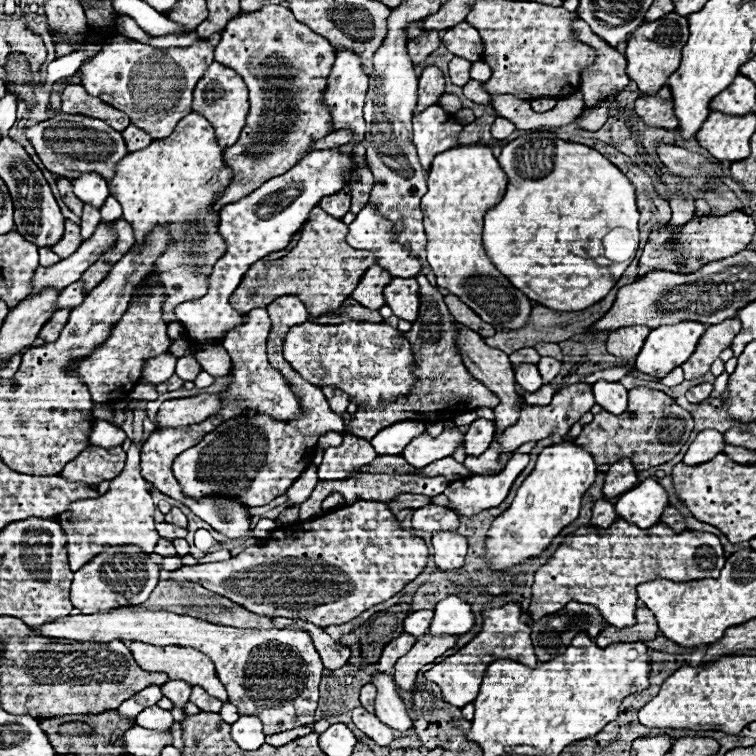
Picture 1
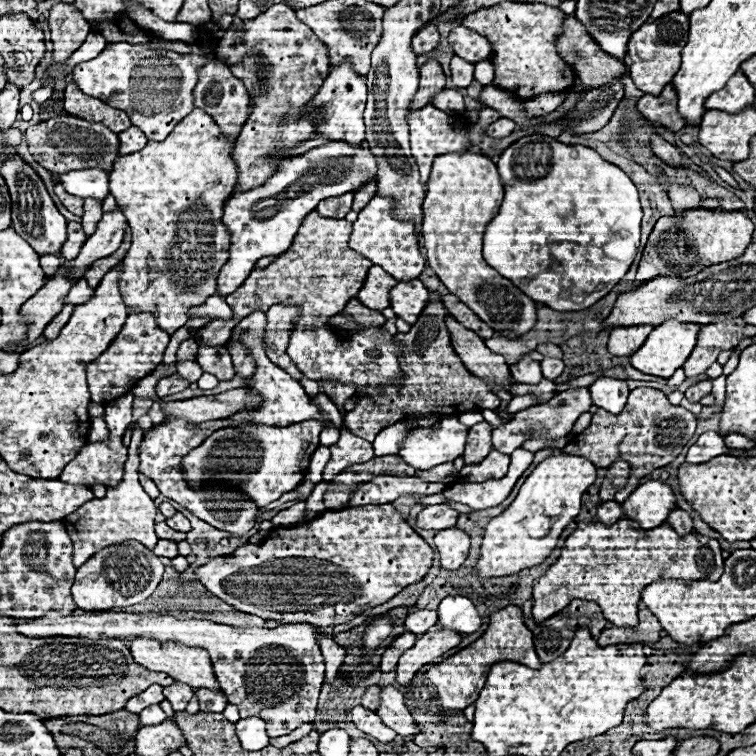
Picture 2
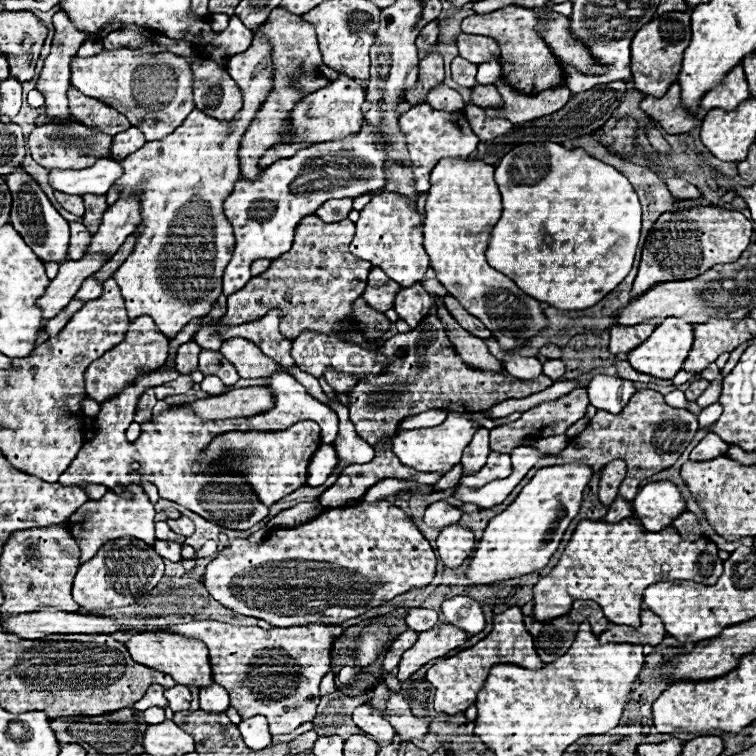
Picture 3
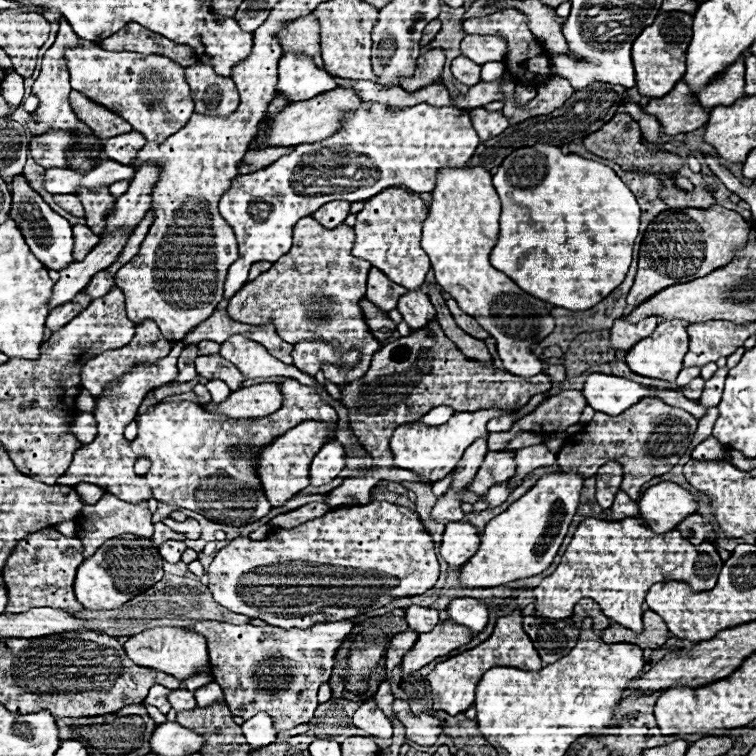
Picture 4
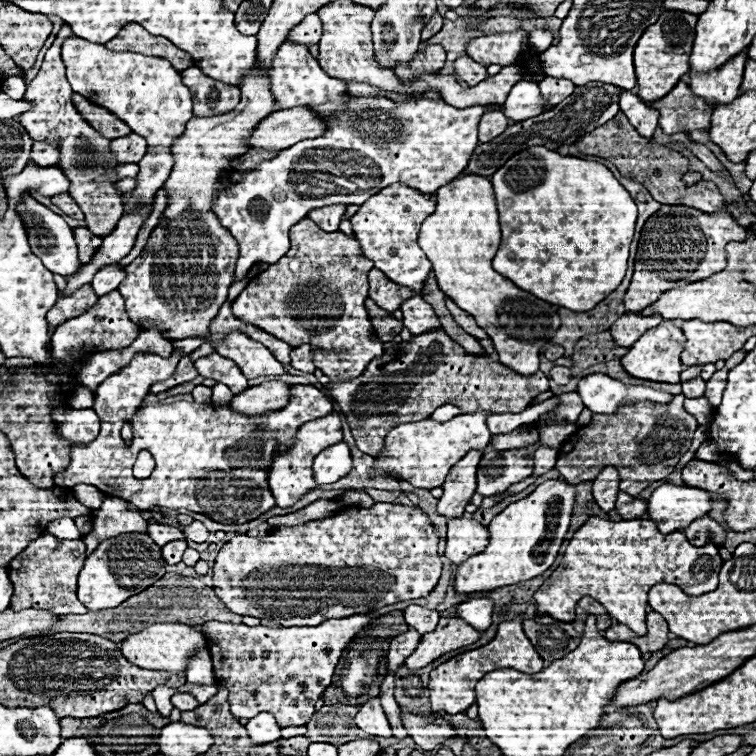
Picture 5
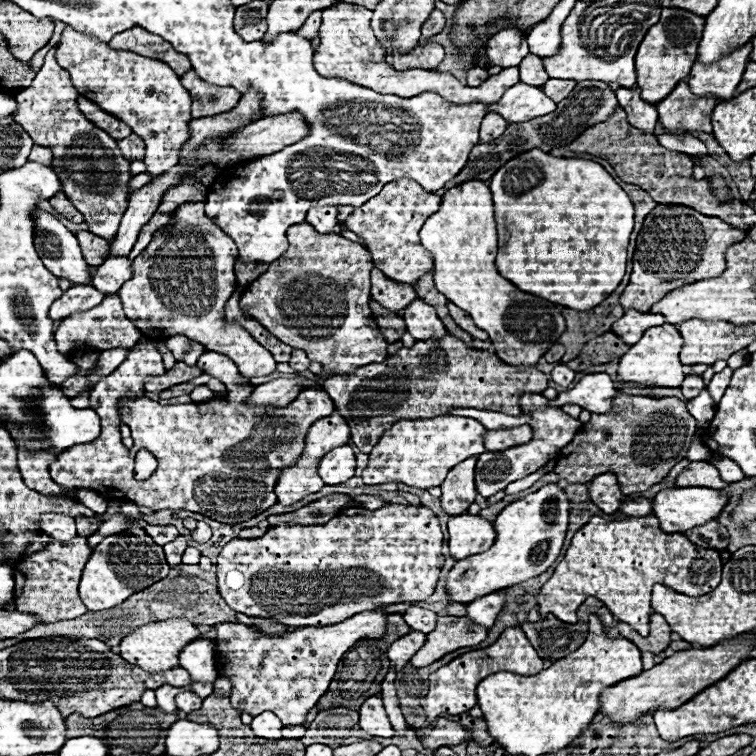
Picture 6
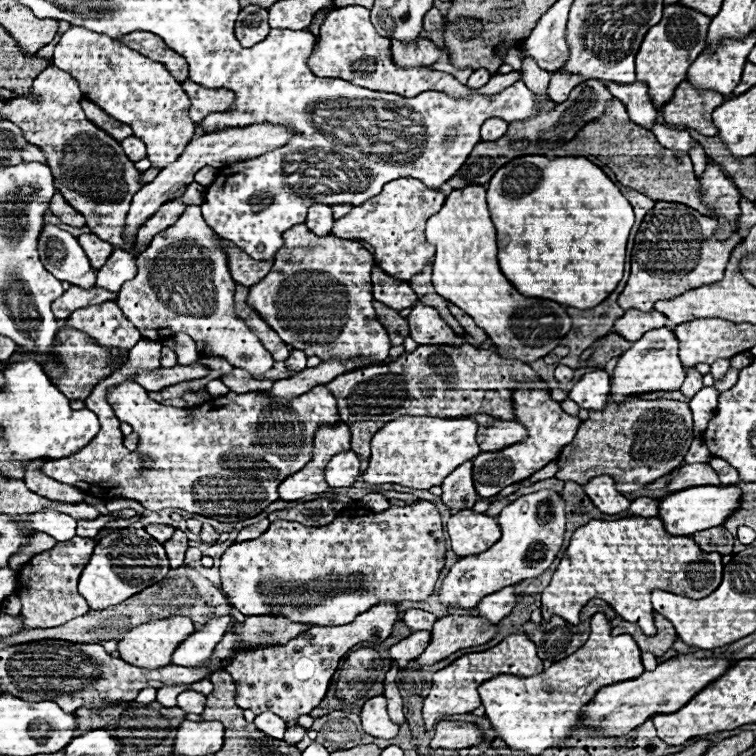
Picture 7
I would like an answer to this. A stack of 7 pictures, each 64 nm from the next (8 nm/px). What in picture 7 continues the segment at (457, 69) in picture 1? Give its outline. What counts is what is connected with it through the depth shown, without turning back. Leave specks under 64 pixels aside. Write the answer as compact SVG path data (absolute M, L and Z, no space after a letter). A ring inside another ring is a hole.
M480 68L480 70L474 70L474 72L472 72L472 76L468 78L466 86L476 90L476 88L482 88L488 80L490 80L490 72L488 72L488 70L484 70L484 68Z

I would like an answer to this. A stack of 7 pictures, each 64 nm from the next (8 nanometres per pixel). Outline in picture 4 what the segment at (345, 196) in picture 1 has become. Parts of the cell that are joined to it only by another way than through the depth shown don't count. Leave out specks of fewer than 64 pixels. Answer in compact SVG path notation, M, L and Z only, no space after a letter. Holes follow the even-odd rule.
M328 202L322 208L318 208L312 214L312 218L318 220L324 228L332 230L332 228L340 226L346 220L348 212L350 212L350 204L348 202Z

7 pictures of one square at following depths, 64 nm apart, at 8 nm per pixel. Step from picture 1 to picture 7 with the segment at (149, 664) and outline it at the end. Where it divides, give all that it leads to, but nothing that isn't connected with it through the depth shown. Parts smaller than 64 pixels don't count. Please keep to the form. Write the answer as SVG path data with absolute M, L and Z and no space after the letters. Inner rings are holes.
M170 616L164 620L150 620L146 624L132 628L128 634L124 634L124 638L118 642L120 658L138 668L148 668L148 670L168 666L172 662L170 658L172 658L172 652L176 650L176 646L184 638L188 638L188 634L192 634L192 630L194 630L194 624L186 616Z

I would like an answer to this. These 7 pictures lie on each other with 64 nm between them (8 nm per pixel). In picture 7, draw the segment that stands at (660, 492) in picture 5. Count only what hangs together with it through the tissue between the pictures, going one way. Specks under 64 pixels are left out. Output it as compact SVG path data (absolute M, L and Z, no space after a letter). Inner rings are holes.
M696 486L680 490L660 500L660 520L674 536L690 536L708 528L722 526L740 508L740 496L742 490L736 486Z

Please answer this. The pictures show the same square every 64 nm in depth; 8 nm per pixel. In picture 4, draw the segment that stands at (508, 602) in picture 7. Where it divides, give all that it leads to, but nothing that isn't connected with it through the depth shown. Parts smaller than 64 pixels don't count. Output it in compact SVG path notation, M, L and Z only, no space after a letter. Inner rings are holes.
M456 598L448 606L450 618L468 626L472 632L482 632L488 624L488 608L486 602L476 598Z

